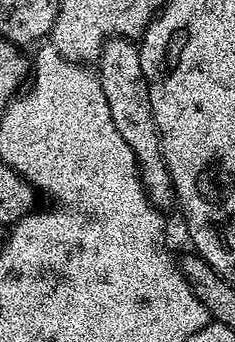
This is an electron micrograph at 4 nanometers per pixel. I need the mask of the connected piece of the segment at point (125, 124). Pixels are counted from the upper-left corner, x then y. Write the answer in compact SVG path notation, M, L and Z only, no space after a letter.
M108 39L101 46L101 55L95 67L97 79L103 85L103 97L107 97L107 105L111 105L111 121L115 121L115 129L119 129L123 141L131 145L131 153L135 153L135 161L141 168L141 184L147 197L159 209L172 208L175 203L173 182L167 161L163 161L155 113L151 113L151 93L143 73L140 46L132 39Z

